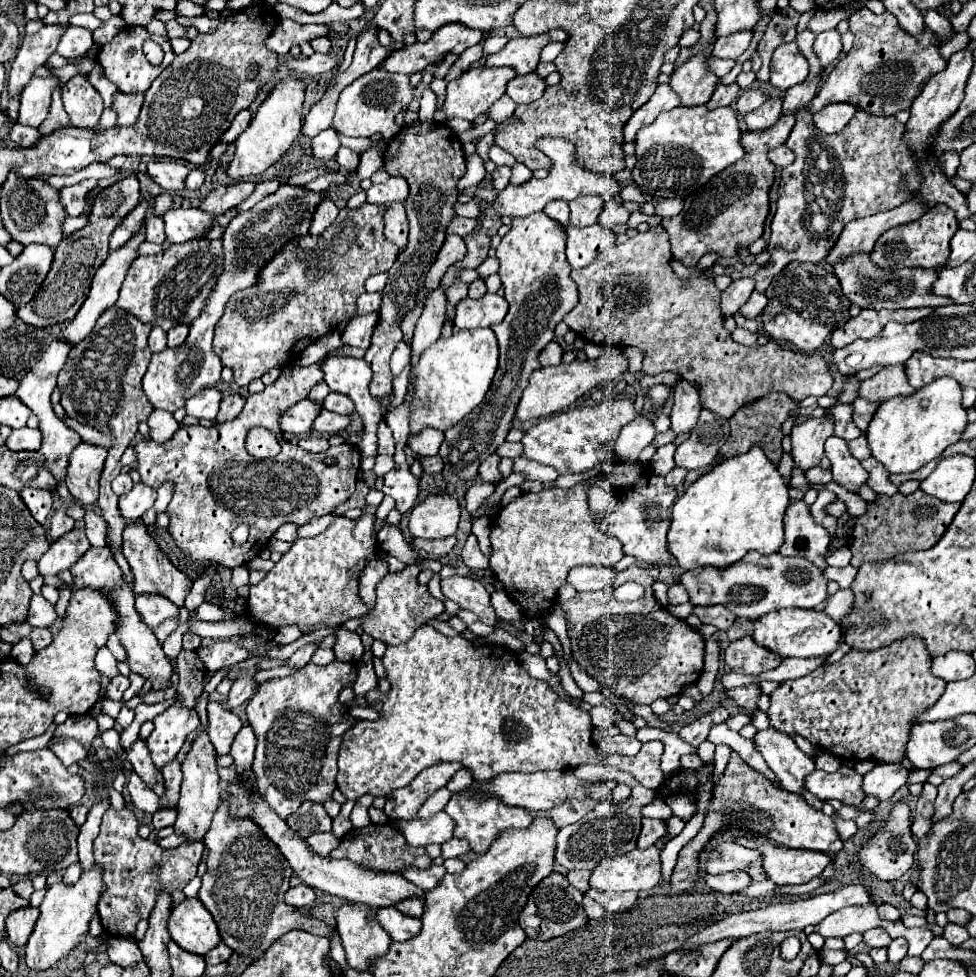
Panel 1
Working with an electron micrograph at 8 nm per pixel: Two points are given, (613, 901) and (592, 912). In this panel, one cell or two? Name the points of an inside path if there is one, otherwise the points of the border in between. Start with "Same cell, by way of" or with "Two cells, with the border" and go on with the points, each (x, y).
Two cells, with the border (584, 895), (587, 895), (589, 898), (592, 898), (595, 902), (598, 902), (605, 909)

